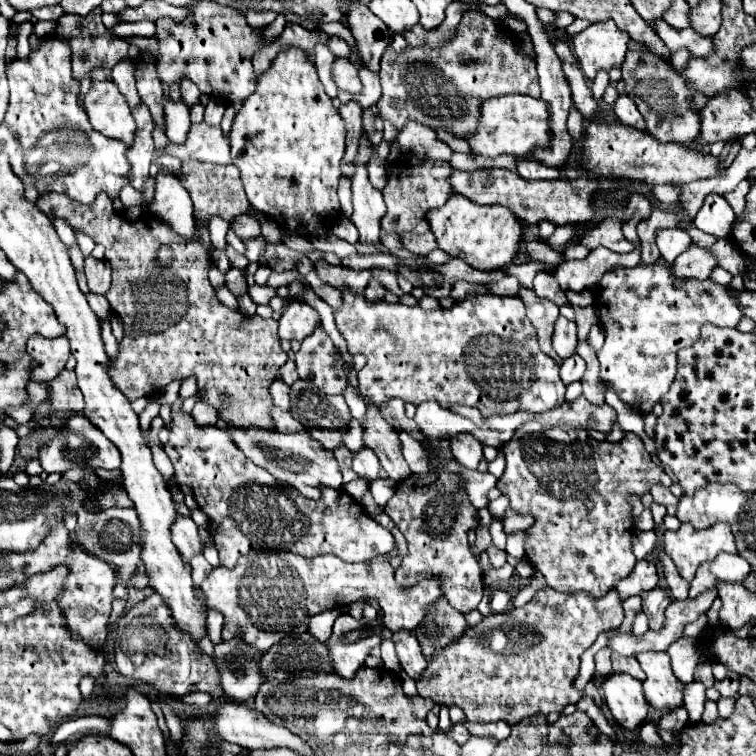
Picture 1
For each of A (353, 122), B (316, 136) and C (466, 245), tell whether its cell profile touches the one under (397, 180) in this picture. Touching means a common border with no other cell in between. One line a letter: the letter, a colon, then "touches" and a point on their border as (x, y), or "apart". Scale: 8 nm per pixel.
A: apart
B: apart
C: touches (435, 208)

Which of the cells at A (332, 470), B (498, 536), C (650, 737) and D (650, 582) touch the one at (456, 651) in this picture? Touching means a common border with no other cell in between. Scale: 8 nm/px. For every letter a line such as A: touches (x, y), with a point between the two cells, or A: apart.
A: apart
B: apart
C: apart
D: touches (619, 593)

